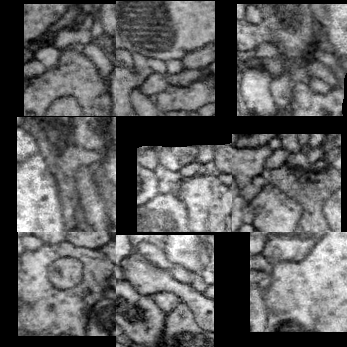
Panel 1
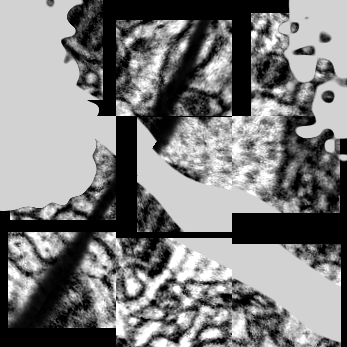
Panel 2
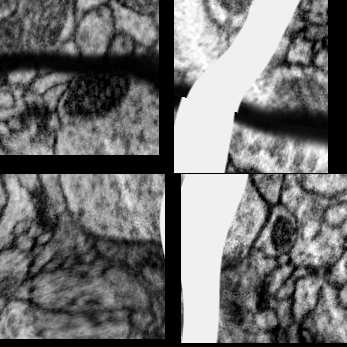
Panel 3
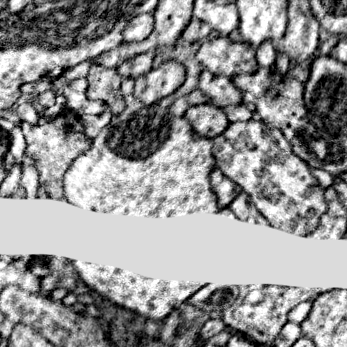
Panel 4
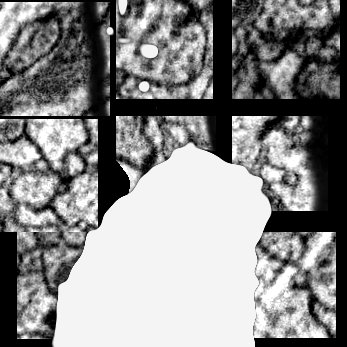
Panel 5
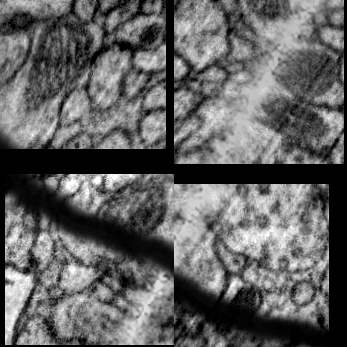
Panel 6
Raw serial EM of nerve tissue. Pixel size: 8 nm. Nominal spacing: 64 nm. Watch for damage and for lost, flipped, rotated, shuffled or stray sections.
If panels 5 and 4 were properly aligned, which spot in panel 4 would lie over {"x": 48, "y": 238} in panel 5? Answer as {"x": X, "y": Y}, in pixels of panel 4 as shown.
{"x": 323, "y": 45}

